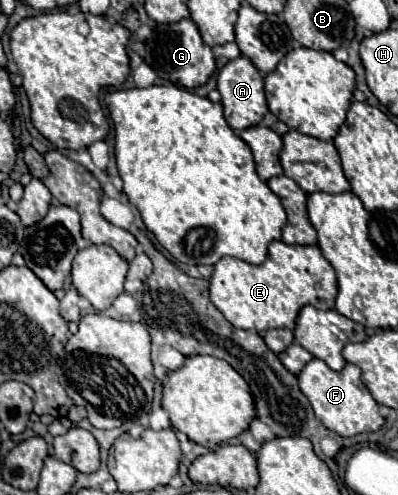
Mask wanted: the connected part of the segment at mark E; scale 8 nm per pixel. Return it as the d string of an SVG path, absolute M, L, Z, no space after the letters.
M273 240L269 254L261 264L249 264L231 256L221 258L213 266L209 280L209 298L215 308L235 326L243 330L263 332L269 328L295 328L299 310L307 304L319 310L335 308L337 280L333 266L323 258L319 246L285 244Z

